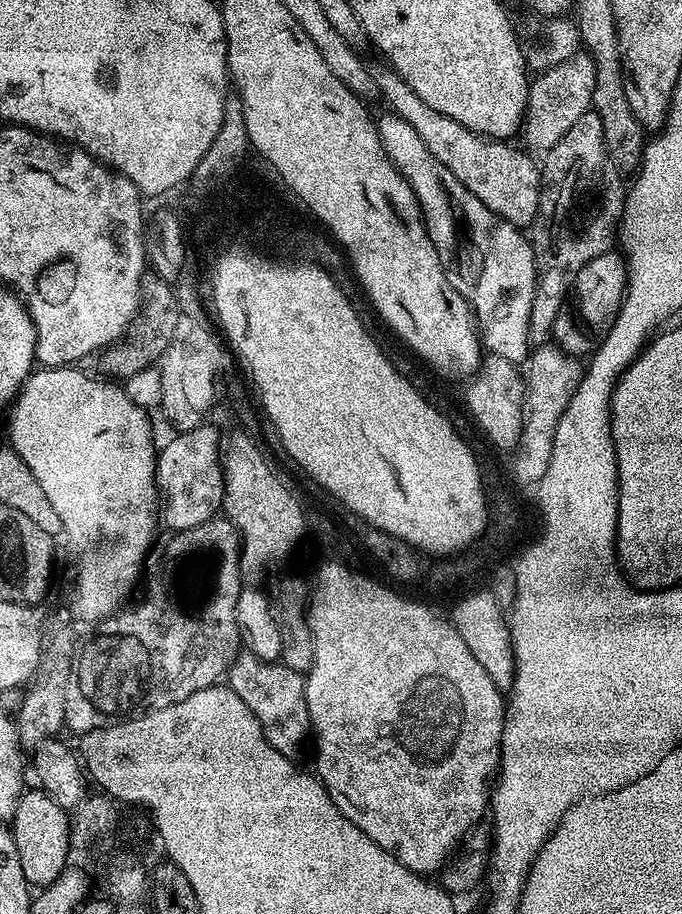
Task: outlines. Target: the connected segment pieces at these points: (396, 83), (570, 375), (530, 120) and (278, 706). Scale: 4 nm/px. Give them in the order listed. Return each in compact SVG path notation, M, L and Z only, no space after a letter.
M384 67L371 69L377 91L388 99L395 115L414 126L422 142L426 142L430 154L445 164L454 178L458 178L458 182L462 182L462 186L466 186L466 190L477 196L495 216L521 230L531 226L539 210L541 165L535 164L523 147L511 148L511 143L471 132L466 126L454 122L454 118L438 114L438 110L434 110L434 106L426 106L426 102L422 102L422 98L418 98L418 94L414 94L414 90L410 90L408 83L391 67Z
M555 342L535 345L535 347L531 349L530 355L526 361L526 367L522 372L524 378L524 425L520 428L520 443L515 449L514 455L517 457L517 461L515 462L516 473L528 475L533 482L540 482L540 480L547 478L548 467L551 466L552 460L554 461L554 457L556 456L556 431L558 430L559 419L562 418L562 410L566 410L566 406L570 406L570 400L574 398L574 392L578 390L581 380L585 379L586 376L584 368L580 364L582 363L577 359L577 357L568 355L567 352L564 352L563 349L560 348L559 344Z
M579 52L566 61L549 67L543 77L529 85L525 122L522 126L523 145L527 151L547 154L566 132L591 109L595 75L592 56Z
M247 650L241 651L226 673L227 687L250 706L250 714L258 718L258 726L262 726L262 734L266 734L266 742L270 742L278 754L293 758L299 757L304 739L307 741L310 736L310 710L306 706L304 682L301 673L290 670L283 662L263 660Z

